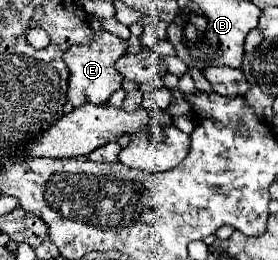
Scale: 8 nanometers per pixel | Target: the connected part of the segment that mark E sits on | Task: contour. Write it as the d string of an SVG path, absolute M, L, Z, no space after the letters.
M101 29L95 31L95 41L91 45L73 45L65 55L65 63L69 67L69 103L73 107L85 105L85 103L107 103L109 95L121 87L123 75L117 73L115 61L125 55L127 41L119 39L117 35Z

